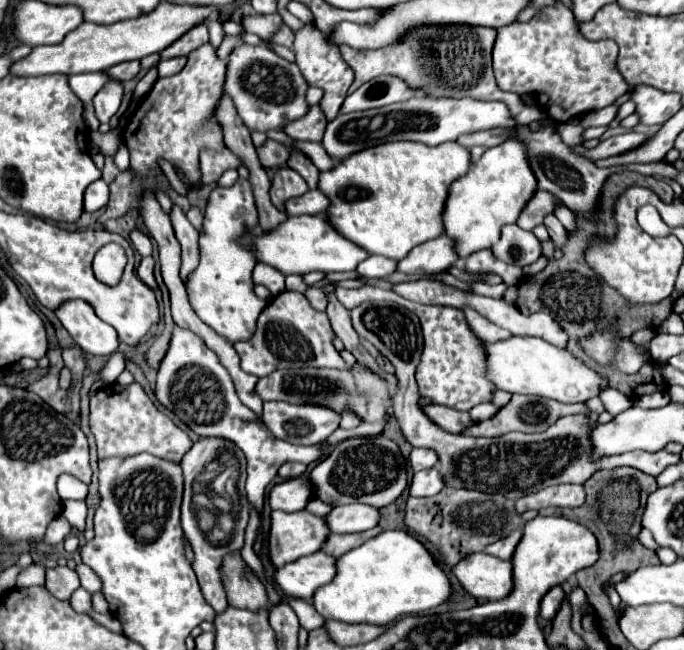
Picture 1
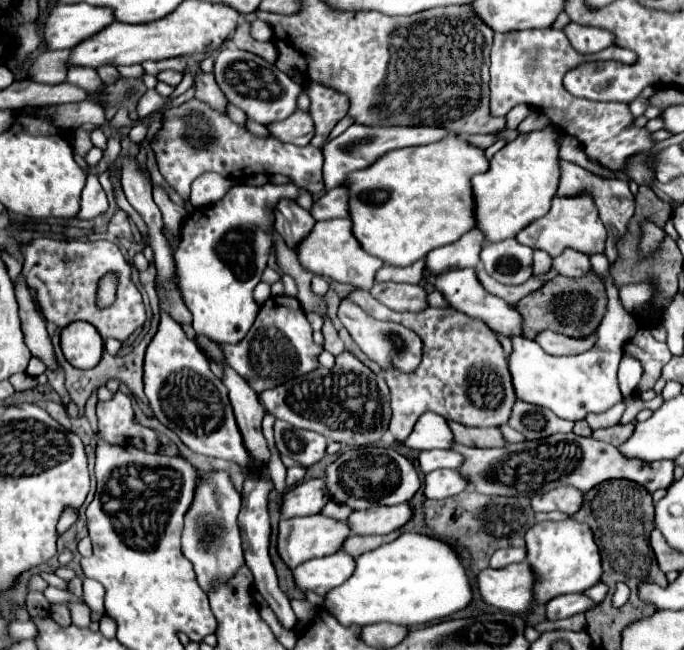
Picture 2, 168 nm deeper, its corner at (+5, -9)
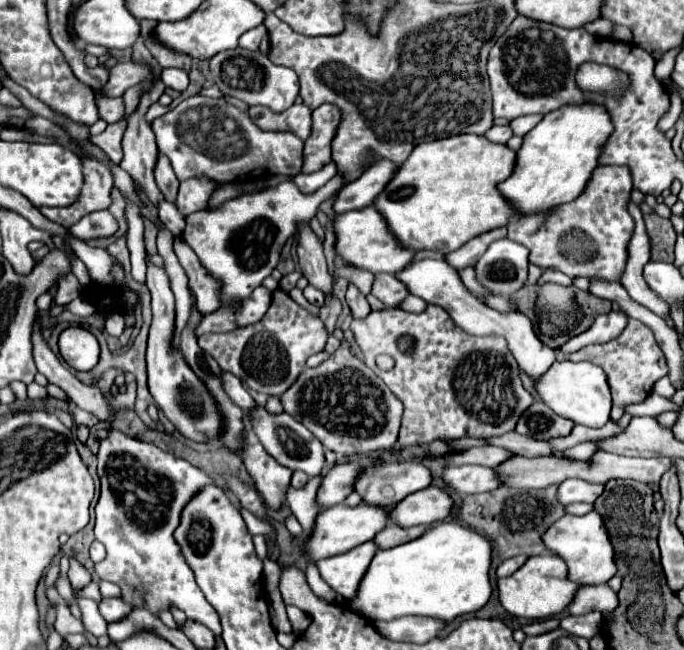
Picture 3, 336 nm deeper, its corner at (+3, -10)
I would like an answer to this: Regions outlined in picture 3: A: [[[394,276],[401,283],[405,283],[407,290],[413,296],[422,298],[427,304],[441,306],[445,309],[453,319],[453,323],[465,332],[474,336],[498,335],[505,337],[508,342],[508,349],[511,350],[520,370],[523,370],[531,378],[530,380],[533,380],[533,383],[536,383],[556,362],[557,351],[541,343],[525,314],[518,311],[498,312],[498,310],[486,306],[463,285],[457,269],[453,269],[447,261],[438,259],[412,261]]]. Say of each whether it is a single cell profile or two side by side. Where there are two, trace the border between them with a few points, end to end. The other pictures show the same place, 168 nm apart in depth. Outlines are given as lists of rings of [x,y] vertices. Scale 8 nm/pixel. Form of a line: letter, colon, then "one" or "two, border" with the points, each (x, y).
A: one

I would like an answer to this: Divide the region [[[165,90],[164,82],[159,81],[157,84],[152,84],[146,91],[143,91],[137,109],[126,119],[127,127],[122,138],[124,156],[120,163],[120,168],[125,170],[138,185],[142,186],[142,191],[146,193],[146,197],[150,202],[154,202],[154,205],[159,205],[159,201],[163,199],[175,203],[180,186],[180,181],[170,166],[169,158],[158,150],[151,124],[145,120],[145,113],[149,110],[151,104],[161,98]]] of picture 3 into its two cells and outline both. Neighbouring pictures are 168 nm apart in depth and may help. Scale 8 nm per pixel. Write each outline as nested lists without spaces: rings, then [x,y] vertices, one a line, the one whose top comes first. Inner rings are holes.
[[[159,81],[157,84],[152,84],[146,91],[143,91],[137,109],[126,119],[127,127],[122,138],[124,156],[120,163],[120,168],[125,170],[138,185],[142,186],[142,191],[146,193],[146,197],[148,197],[150,202],[154,202],[154,205],[159,205],[159,201],[164,199],[161,190],[159,190],[157,183],[155,183],[155,177],[153,177],[153,169],[155,168],[160,152],[151,124],[145,120],[145,113],[149,110],[151,104],[154,104],[161,98],[165,90],[166,86],[164,86],[164,82]]]
[[[158,154],[158,160],[153,169],[153,177],[155,177],[155,183],[157,183],[159,190],[161,190],[164,200],[175,203],[180,181],[177,179],[176,174],[174,174],[169,158],[165,154]]]

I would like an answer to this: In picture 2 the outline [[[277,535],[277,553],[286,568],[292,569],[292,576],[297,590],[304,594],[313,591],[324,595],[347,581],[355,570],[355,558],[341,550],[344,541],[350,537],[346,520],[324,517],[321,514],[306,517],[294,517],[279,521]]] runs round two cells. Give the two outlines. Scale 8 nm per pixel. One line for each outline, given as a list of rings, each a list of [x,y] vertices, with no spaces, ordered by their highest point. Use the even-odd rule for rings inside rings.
[[[321,514],[282,519],[278,525],[277,553],[288,569],[295,569],[298,565],[313,558],[326,557],[340,552],[344,541],[350,537],[346,520],[338,521]]]
[[[340,550],[340,552],[305,561],[295,569],[292,576],[297,590],[304,594],[313,591],[317,595],[324,595],[347,581],[355,570],[355,558]]]

